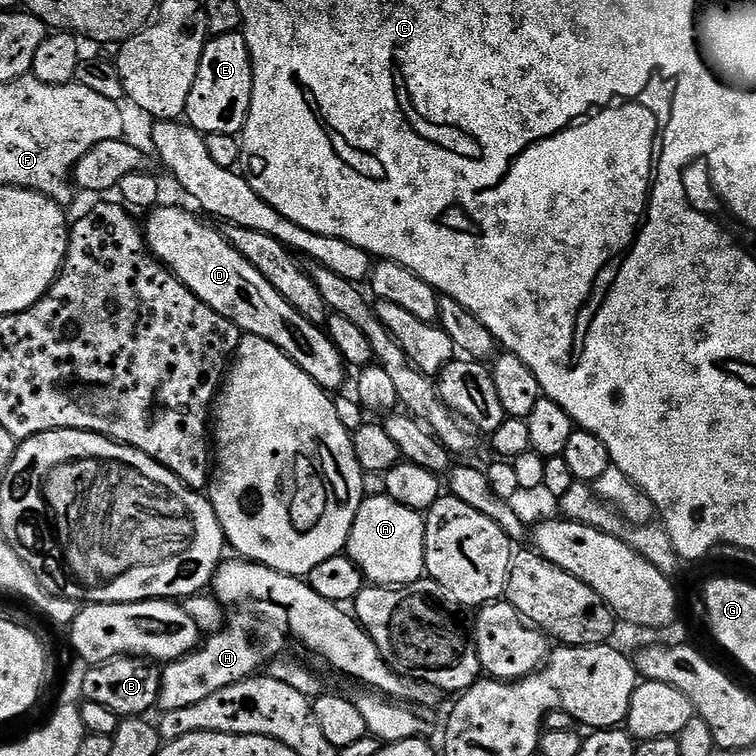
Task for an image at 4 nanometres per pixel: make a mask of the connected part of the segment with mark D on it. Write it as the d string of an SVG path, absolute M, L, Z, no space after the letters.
M157 207L147 213L148 225L143 225L142 233L144 239L148 241L149 252L169 272L173 272L199 300L206 302L210 310L222 314L222 318L235 324L241 333L266 338L266 342L278 346L278 350L286 353L319 388L333 390L332 388L342 387L346 365L344 359L340 357L340 352L334 346L334 342L328 337L327 331L321 325L311 324L305 316L298 314L298 310L294 310L294 306L290 306L290 302L286 302L286 298L278 294L278 290L274 290L274 286L270 286L266 278L262 278L260 271L252 265L251 259L245 253L243 256L234 245L224 241L222 233L215 232L210 225L203 224L194 213L187 212L184 208L164 207Z

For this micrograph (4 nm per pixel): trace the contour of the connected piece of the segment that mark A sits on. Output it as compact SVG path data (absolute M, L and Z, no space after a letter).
M365 496L360 503L354 526L348 535L347 556L360 567L365 581L376 586L403 586L425 579L424 547L426 546L425 517L410 510L389 496Z

